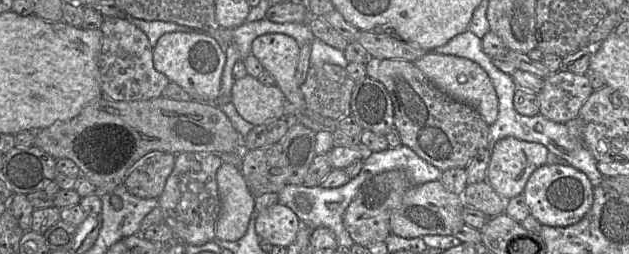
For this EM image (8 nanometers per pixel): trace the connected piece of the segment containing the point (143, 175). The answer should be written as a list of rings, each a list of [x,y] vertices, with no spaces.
[[[162,153],[150,158],[143,156],[134,165],[126,177],[123,186],[136,197],[158,198],[175,165],[176,155]]]

